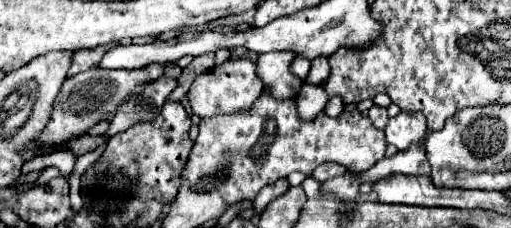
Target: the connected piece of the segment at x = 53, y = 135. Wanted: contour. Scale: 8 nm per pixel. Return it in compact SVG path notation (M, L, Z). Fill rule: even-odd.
M157 63L157 65L149 65L149 67L141 69L141 71L111 71L111 69L97 67L97 69L79 73L75 77L69 77L65 81L65 85L61 87L57 99L55 99L51 121L47 123L43 135L37 141L41 145L45 145L45 149L49 145L53 145L53 143L61 145L67 139L89 131L101 119L111 119L115 109L125 101L129 91L133 91L137 87L137 83L155 81L161 73L163 73L163 65Z

